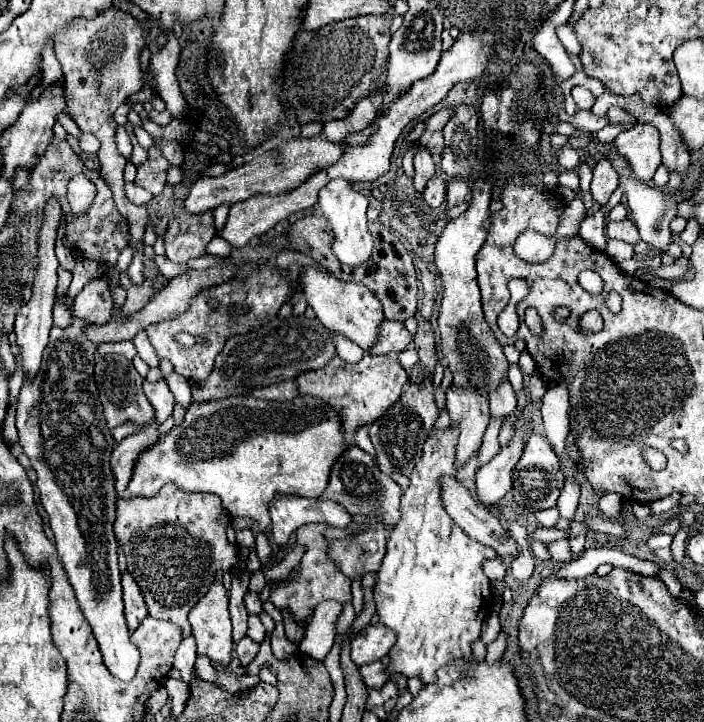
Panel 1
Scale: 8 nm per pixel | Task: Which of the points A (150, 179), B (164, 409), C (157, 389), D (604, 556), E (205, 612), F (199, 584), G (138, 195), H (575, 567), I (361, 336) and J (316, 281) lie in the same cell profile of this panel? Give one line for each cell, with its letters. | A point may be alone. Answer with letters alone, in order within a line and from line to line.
A
B C
D H
E
F
G
I J

